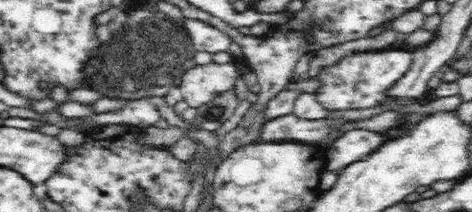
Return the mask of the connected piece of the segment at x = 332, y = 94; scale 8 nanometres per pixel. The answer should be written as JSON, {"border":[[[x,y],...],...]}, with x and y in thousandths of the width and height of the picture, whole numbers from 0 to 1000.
{"border":[[[763,236],[722,259],[710,297],[684,307],[663,382],[672,392],[663,458],[676,491],[676,509],[689,528],[706,524],[778,524],[794,514],[820,476],[828,476],[824,429],[837,410],[837,392],[854,368],[854,354],[871,316],[871,250],[867,241],[816,241],[816,250],[786,250]]]}

